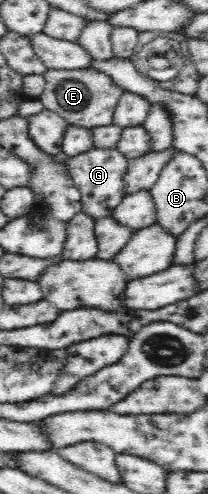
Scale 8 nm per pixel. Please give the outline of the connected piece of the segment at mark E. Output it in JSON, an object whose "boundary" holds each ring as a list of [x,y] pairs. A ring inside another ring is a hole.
{"boundary":[[[90,67],[73,70],[47,69],[43,76],[45,87],[38,99],[44,108],[62,116],[68,125],[96,128],[112,124],[115,107],[124,91],[104,72]]]}

